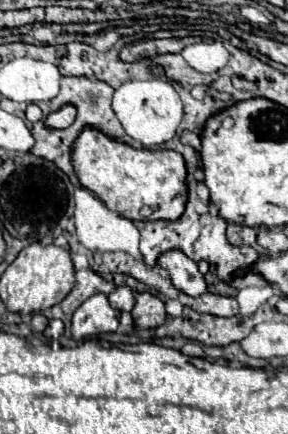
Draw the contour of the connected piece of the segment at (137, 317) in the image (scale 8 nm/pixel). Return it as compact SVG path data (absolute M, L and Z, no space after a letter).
M141 292L137 294L137 302L131 310L131 316L135 320L137 328L157 328L165 322L167 312L165 312L165 304L161 298L157 298L151 292Z

